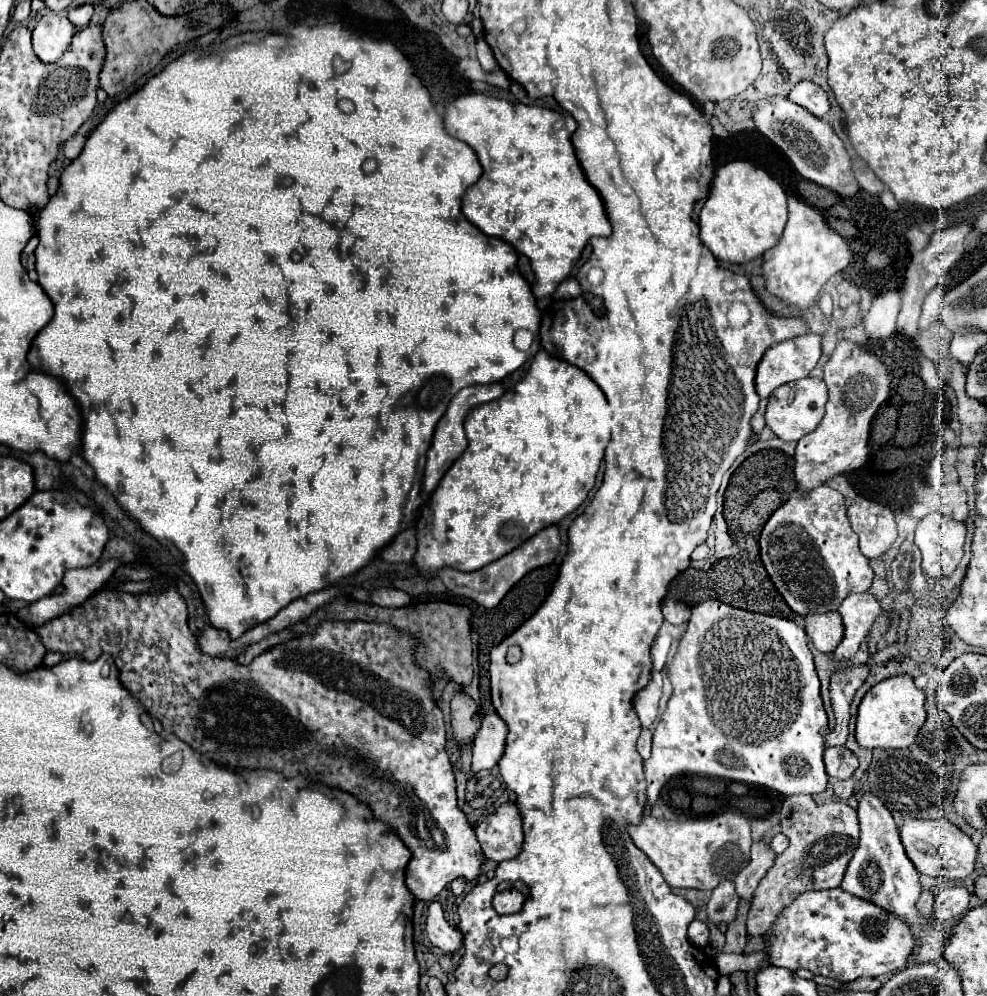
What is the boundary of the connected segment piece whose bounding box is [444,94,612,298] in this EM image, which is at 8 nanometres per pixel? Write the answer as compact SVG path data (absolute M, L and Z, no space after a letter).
M466 94L446 104L444 126L450 136L474 148L484 168L480 180L474 186L470 186L462 198L464 216L484 234L502 238L504 242L512 244L516 252L528 256L534 272L534 296L552 296L556 286L570 276L570 270L578 262L580 252L584 250L588 240L592 236L612 234L612 226L604 212L604 204L598 192L588 184L578 164L574 146L570 142L570 136L576 130L576 122L572 120L572 116L562 116L554 110L537 105L508 102L486 94Z

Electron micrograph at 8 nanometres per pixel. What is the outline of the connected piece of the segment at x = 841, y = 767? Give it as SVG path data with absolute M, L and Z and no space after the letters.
M826 748L824 750L824 762L826 762L826 774L830 780L848 780L854 770L858 768L858 758L848 748Z

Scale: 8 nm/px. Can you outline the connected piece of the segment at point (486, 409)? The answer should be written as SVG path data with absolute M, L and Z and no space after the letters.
M540 348L530 370L514 388L506 390L498 400L468 412L464 430L468 448L444 474L416 520L418 550L414 564L424 576L432 576L446 566L460 572L480 570L518 548L542 528L574 512L594 488L604 448L610 440L610 412L604 392L584 370Z

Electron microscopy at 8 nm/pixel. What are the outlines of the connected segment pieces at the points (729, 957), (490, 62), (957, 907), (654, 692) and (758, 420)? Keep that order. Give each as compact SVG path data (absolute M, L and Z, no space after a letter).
M764 948L764 952L760 954L752 954L752 956L736 956L736 954L718 954L714 958L716 970L720 976L726 976L736 970L758 970L768 958L768 952Z
M482 38L476 42L476 48L478 48L478 62L480 62L480 66L482 66L486 72L494 70L498 64L496 64L496 60L494 60L494 56L492 56L492 50L486 46L486 42L484 42Z
M952 886L936 896L934 914L940 922L950 922L968 912L968 902L970 902L970 892L964 886Z
M654 670L648 686L644 690L640 690L636 694L636 698L634 698L634 710L636 710L638 718L640 718L642 728L652 726L652 722L656 718L660 694L662 694L662 674L658 670Z
M762 399L759 402L758 412L756 412L754 418L752 418L752 428L754 428L756 434L760 434L760 432L764 430L764 426L766 426L766 424L764 424L764 410L766 410L766 404L768 404L768 400Z

